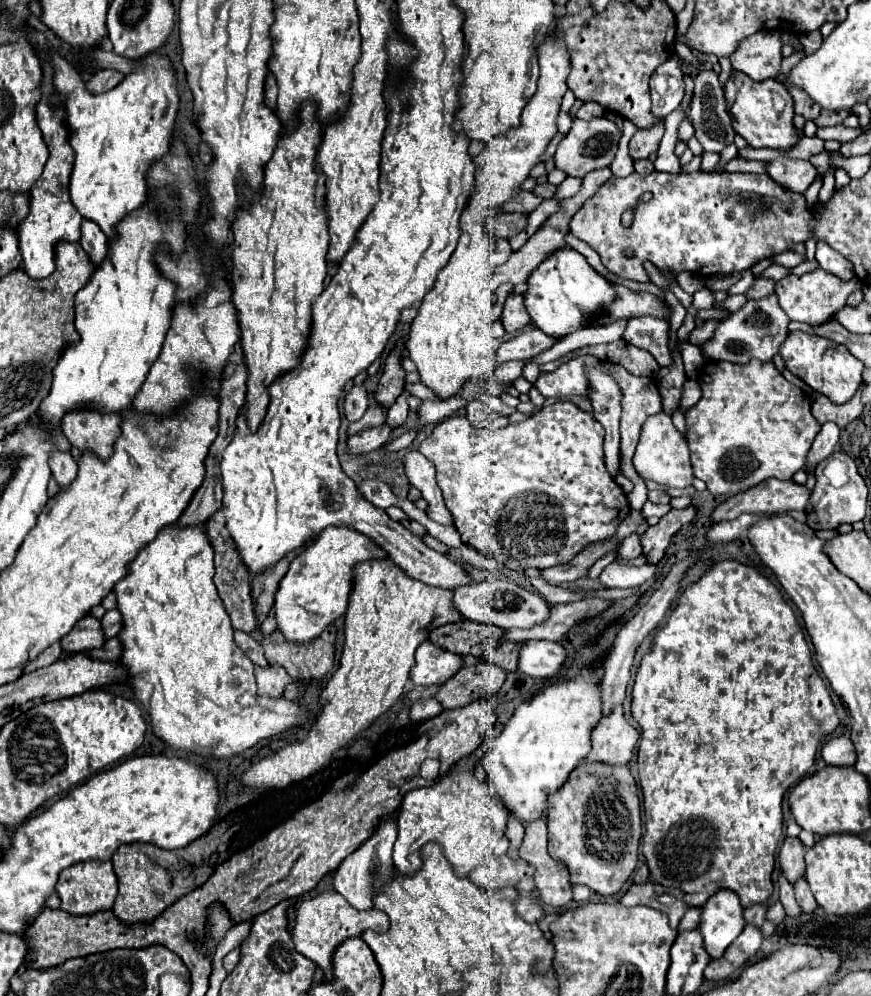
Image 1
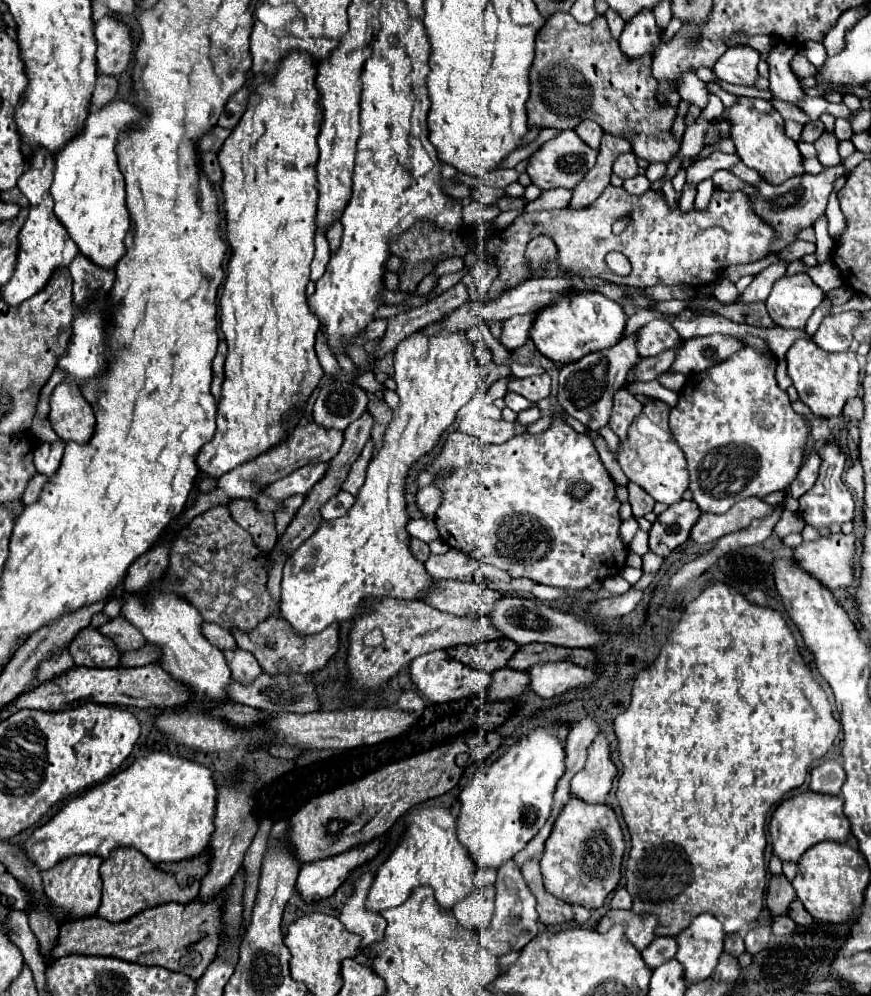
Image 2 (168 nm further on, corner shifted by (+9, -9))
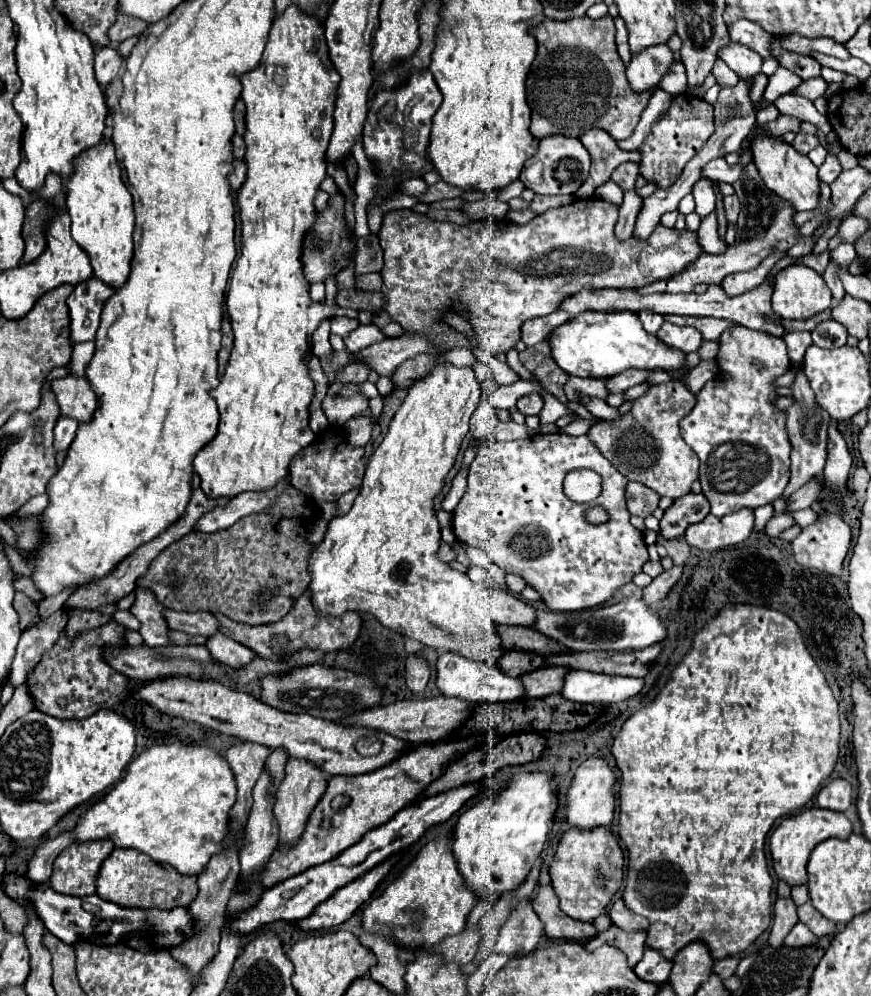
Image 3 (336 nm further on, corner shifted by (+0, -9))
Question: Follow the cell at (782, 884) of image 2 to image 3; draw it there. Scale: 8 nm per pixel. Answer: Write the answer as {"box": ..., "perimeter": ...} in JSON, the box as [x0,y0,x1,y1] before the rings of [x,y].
{"box":[768,899,798,949],"perimeter":[[[776,899],[774,903],[774,925],[768,937],[768,945],[772,949],[782,947],[784,937],[788,935],[788,931],[798,923],[798,915],[796,915],[796,905],[792,899]]]}

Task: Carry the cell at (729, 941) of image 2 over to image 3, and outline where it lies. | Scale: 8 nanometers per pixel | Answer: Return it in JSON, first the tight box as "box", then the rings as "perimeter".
{"box":[712,957,740,979],"perimeter":[[[726,957],[726,959],[714,961],[714,965],[712,965],[712,973],[716,973],[720,979],[728,979],[730,975],[734,975],[738,961],[740,961],[740,957]]]}

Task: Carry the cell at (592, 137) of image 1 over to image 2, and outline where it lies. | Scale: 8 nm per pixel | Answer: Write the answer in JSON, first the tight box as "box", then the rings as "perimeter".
{"box":[527,129,597,189],"perimeter":[[[567,129],[539,147],[539,151],[529,161],[527,173],[531,181],[541,189],[553,189],[553,187],[573,189],[585,177],[585,173],[595,165],[595,157],[597,157],[597,151],[585,145],[585,141],[581,141],[575,131]]]}

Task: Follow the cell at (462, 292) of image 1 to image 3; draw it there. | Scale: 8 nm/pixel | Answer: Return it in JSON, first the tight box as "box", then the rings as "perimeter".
{"box":[310,363,504,663],"perimeter":[[[440,363],[432,373],[408,389],[408,395],[390,421],[388,433],[366,465],[362,487],[344,517],[328,523],[324,541],[312,551],[310,593],[318,613],[340,617],[346,611],[372,613],[384,627],[416,639],[436,651],[458,653],[470,661],[496,663],[504,653],[502,639],[490,617],[468,611],[468,597],[474,583],[468,575],[454,571],[438,559],[440,525],[436,521],[434,499],[444,487],[444,479],[454,467],[460,443],[468,433],[468,419],[480,399],[480,383],[470,367],[458,369]]]}

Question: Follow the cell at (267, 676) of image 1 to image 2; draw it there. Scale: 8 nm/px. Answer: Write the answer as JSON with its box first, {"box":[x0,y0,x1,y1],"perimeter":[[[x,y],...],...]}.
{"box":[225,649,263,685],"perimeter":[[[241,649],[225,651],[225,659],[227,659],[227,663],[229,663],[231,671],[233,671],[233,679],[241,681],[243,685],[253,683],[257,679],[257,675],[263,673],[257,659],[247,651],[241,651]]]}

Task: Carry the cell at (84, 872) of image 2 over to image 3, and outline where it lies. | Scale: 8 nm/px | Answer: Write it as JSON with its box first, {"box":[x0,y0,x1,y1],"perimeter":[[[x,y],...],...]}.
{"box":[50,839,114,897],"perimeter":[[[110,839],[100,841],[74,841],[54,861],[54,873],[50,887],[64,895],[86,897],[96,893],[96,875],[102,861],[112,853],[114,843]]]}

